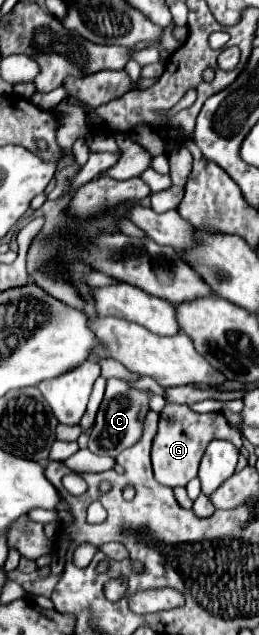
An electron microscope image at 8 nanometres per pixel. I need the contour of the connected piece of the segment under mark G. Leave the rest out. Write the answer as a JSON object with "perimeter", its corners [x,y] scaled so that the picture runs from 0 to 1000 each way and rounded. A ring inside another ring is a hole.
{"perimeter":[[[637,638],[583,710],[598,754],[645,767],[722,764],[745,751],[761,751],[792,704],[822,691],[892,691],[907,704],[938,701],[931,685],[876,666],[853,650],[753,650],[722,638]]]}

